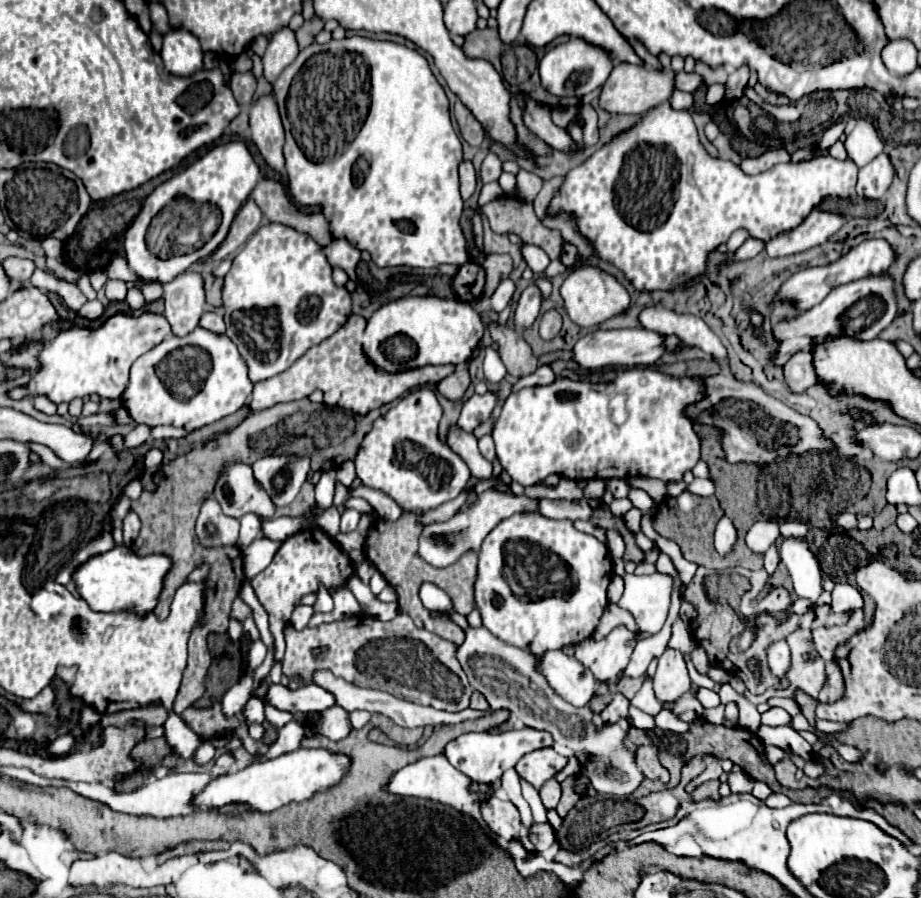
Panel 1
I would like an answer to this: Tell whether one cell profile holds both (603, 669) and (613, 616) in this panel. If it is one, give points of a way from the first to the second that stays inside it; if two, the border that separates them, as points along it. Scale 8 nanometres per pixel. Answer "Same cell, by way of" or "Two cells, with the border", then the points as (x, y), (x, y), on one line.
Two cells, with the border (591, 638), (601, 641), (619, 626), (627, 627), (630, 631), (634, 632)

